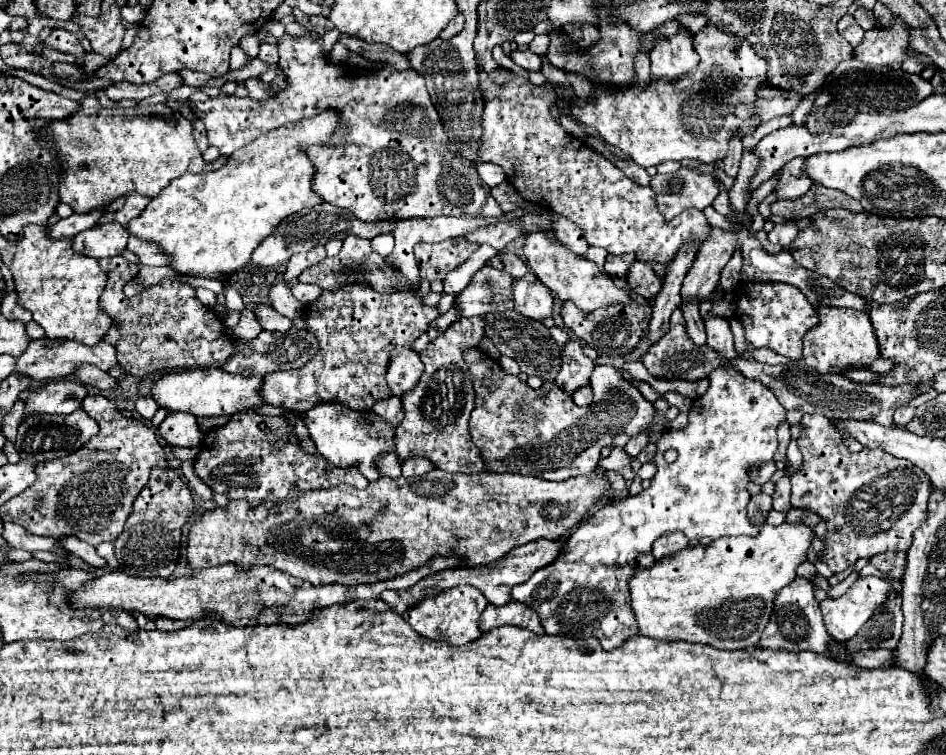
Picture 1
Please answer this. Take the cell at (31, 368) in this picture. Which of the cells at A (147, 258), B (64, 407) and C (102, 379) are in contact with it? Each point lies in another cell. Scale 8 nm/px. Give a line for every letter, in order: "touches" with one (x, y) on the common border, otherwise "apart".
A: apart
B: touches (55, 378)
C: touches (92, 365)

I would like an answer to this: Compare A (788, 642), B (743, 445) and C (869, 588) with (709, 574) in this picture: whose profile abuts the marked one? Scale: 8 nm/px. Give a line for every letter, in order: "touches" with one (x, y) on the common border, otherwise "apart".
A: touches (772, 608)
B: touches (629, 599)
C: apart

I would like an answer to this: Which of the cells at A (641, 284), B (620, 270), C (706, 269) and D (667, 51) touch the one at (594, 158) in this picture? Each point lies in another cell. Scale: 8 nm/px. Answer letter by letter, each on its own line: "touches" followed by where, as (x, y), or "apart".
A: touches (645, 262)
B: touches (625, 253)
C: touches (707, 237)
D: apart

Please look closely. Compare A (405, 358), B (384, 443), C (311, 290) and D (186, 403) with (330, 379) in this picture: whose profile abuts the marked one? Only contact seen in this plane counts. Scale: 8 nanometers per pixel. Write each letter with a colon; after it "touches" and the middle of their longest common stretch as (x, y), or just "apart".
A: touches (387, 365)
B: touches (350, 408)
C: touches (315, 299)
D: touches (261, 389)

